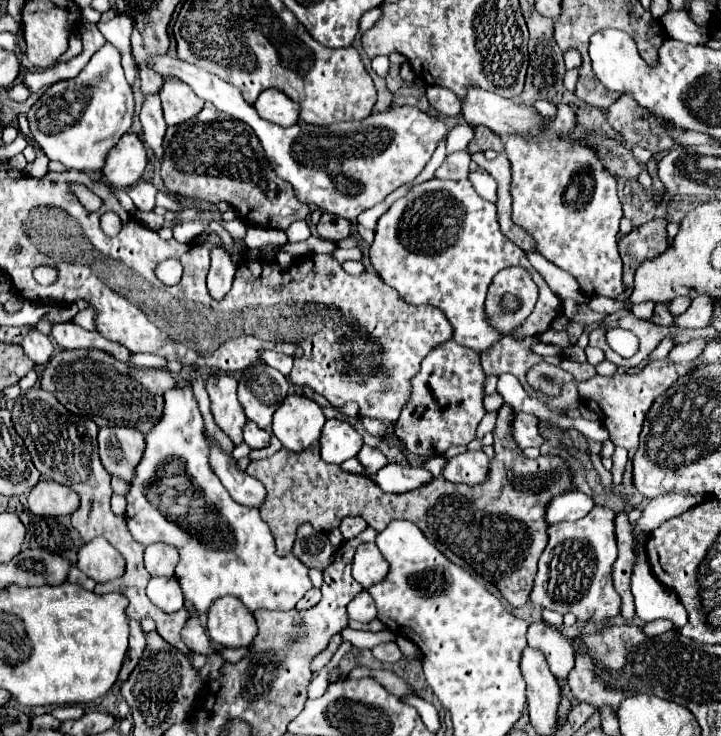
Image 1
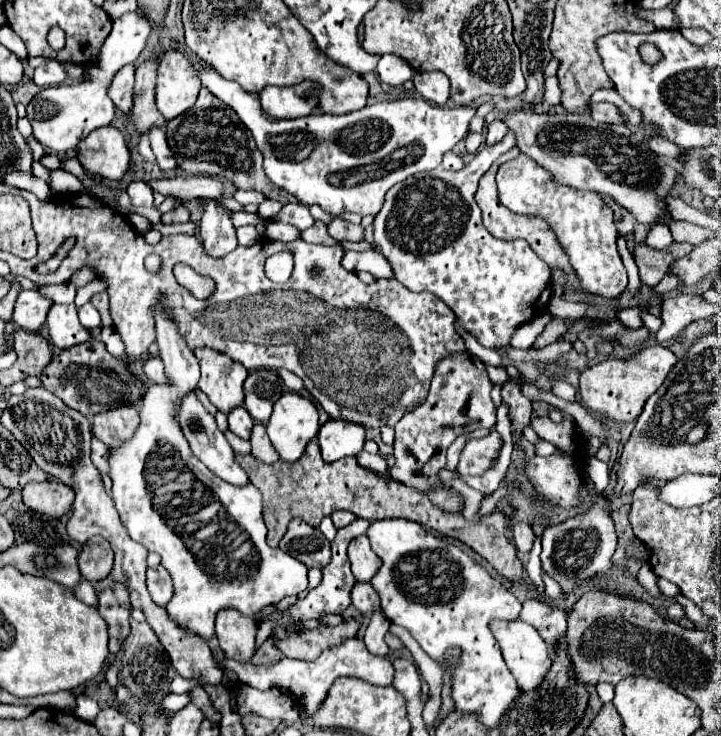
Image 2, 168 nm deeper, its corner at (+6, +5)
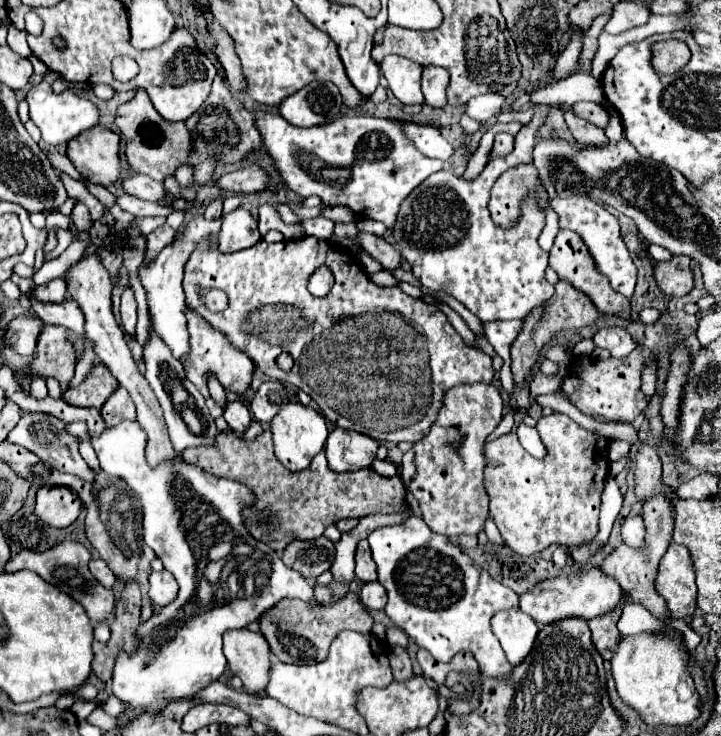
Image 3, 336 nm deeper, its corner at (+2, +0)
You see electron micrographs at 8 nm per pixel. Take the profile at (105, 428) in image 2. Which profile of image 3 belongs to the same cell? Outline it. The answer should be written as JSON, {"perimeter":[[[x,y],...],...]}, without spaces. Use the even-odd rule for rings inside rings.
{"perimeter":[[[122,386],[116,390],[116,394],[112,394],[112,398],[108,398],[108,402],[100,410],[100,414],[102,414],[108,428],[118,426],[124,420],[136,420],[134,402],[132,402],[130,394]]]}

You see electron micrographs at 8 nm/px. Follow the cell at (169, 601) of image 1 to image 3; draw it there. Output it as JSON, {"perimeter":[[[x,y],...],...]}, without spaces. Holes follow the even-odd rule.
{"perimeter":[[[168,570],[162,572],[152,572],[150,574],[150,588],[148,588],[148,596],[152,598],[152,602],[160,608],[168,606],[176,596],[178,596],[178,582],[174,580],[174,576]]]}

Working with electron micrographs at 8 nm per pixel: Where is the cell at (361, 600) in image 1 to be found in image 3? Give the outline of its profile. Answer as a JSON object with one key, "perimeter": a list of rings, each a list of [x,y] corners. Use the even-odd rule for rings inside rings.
{"perimeter":[[[368,582],[360,590],[360,600],[368,610],[384,610],[386,594],[378,582]]]}

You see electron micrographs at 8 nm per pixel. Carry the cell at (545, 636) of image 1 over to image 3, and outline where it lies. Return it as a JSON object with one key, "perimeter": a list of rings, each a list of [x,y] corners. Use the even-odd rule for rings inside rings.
{"perimeter":[[[592,568],[592,570],[582,570],[576,574],[558,576],[558,578],[536,584],[530,592],[520,596],[520,610],[530,614],[534,622],[538,622],[540,626],[546,626],[546,624],[554,624],[564,618],[586,618],[588,620],[588,618],[606,614],[608,610],[612,610],[612,606],[616,606],[616,602],[620,602],[620,596],[622,596],[620,586],[616,586],[612,578],[604,578],[602,570]]]}

